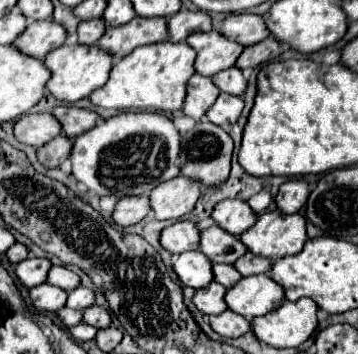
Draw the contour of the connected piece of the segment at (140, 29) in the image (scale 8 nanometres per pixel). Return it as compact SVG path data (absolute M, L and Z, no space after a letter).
M134 17L130 23L108 29L98 45L114 55L114 59L126 57L136 47L146 43L158 43L168 39L168 21L162 17Z

